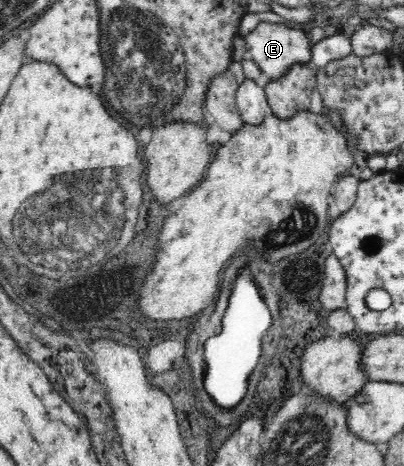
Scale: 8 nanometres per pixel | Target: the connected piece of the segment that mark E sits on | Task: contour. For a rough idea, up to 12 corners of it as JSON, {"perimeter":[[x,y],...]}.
{"perimeter":[[261,22],[243,36],[264,81],[309,64],[307,32]]}

